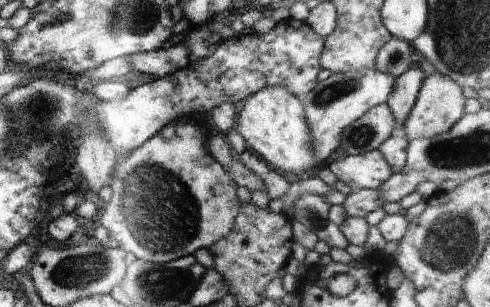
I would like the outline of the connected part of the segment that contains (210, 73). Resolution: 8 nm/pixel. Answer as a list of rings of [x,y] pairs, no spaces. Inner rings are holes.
[[[292,18],[280,21],[273,29],[264,34],[245,30],[230,39],[221,40],[212,55],[206,59],[202,59],[198,63],[190,63],[172,75],[145,83],[140,87],[130,87],[116,101],[100,103],[98,119],[102,121],[102,127],[108,131],[108,137],[113,140],[116,154],[126,157],[134,149],[141,147],[148,139],[160,133],[166,125],[172,125],[174,121],[182,120],[182,117],[190,113],[196,113],[196,111],[212,112],[222,103],[240,106],[248,97],[268,87],[286,89],[296,97],[309,93],[318,83],[318,74],[321,71],[320,57],[324,45],[325,39],[315,33],[307,22],[296,21]]]

